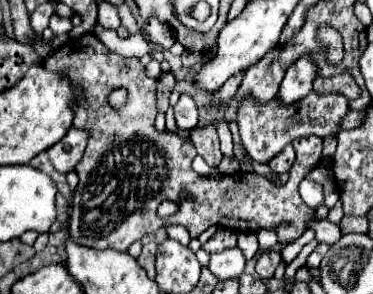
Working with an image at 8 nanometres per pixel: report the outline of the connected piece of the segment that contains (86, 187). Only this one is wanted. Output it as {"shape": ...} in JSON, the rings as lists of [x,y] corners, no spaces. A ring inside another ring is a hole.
{"shape":[[[84,34],[78,38],[72,38],[66,42],[66,46],[60,46],[54,56],[48,56],[42,66],[52,72],[62,72],[72,86],[82,90],[80,102],[74,106],[74,120],[72,124],[76,128],[88,128],[90,130],[90,140],[86,146],[86,154],[82,160],[76,164],[74,172],[78,170],[80,184],[72,194],[72,214],[70,214],[70,236],[74,242],[104,250],[104,248],[114,248],[114,250],[128,250],[128,246],[142,236],[164,228],[166,224],[182,224],[188,232],[190,238],[198,238],[206,228],[210,226],[222,226],[230,228],[236,232],[258,232],[262,228],[276,230],[278,242],[288,244],[304,234],[308,228],[306,222],[312,222],[312,208],[308,208],[300,194],[298,194],[298,184],[304,180],[304,176],[320,162],[320,152],[322,152],[322,140],[318,136],[302,136],[292,142],[296,150],[296,160],[290,170],[290,180],[288,184],[276,188],[272,186],[266,178],[258,174],[234,174],[234,176],[200,176],[192,170],[192,158],[196,156],[196,148],[192,142],[184,142],[176,134],[158,134],[154,130],[154,118],[156,118],[156,100],[154,100],[154,80],[146,76],[144,66],[140,64],[138,58],[122,58],[114,52],[110,52],[94,34]],[[124,88],[128,92],[126,102],[120,108],[112,108],[108,102],[108,96],[112,90]],[[180,190],[188,190],[192,198],[182,200]],[[172,200],[178,204],[178,212],[168,216],[166,220],[156,214],[160,202]]]}

